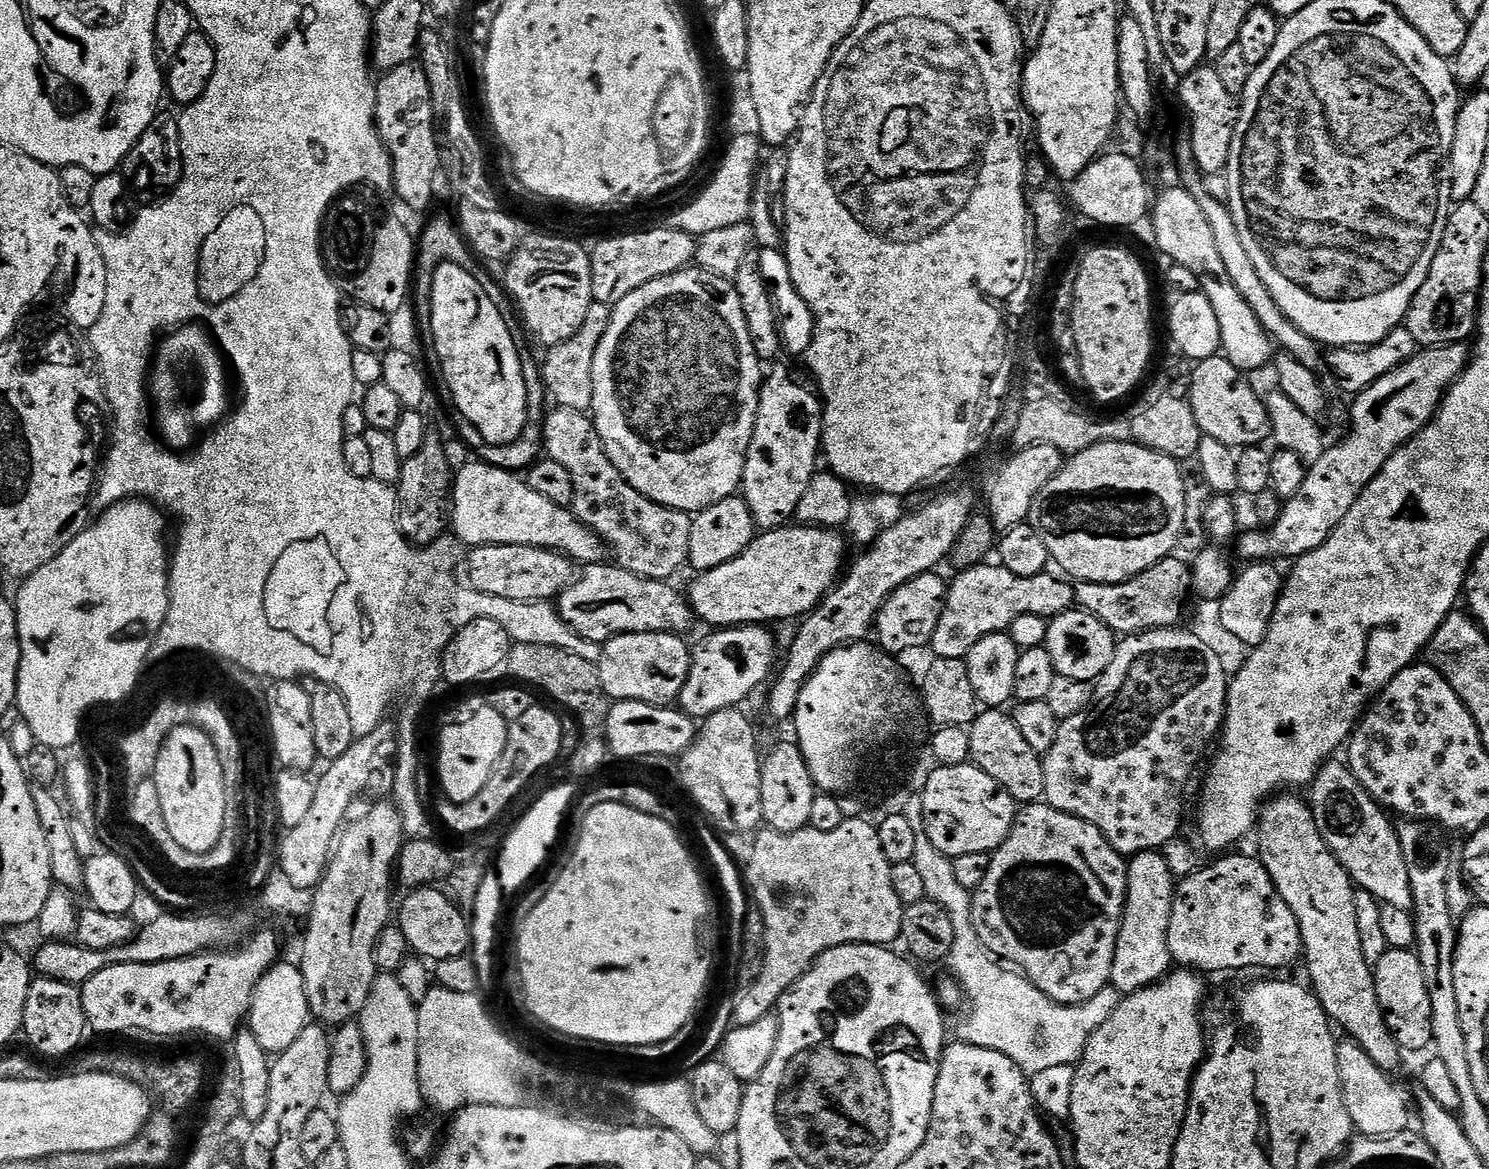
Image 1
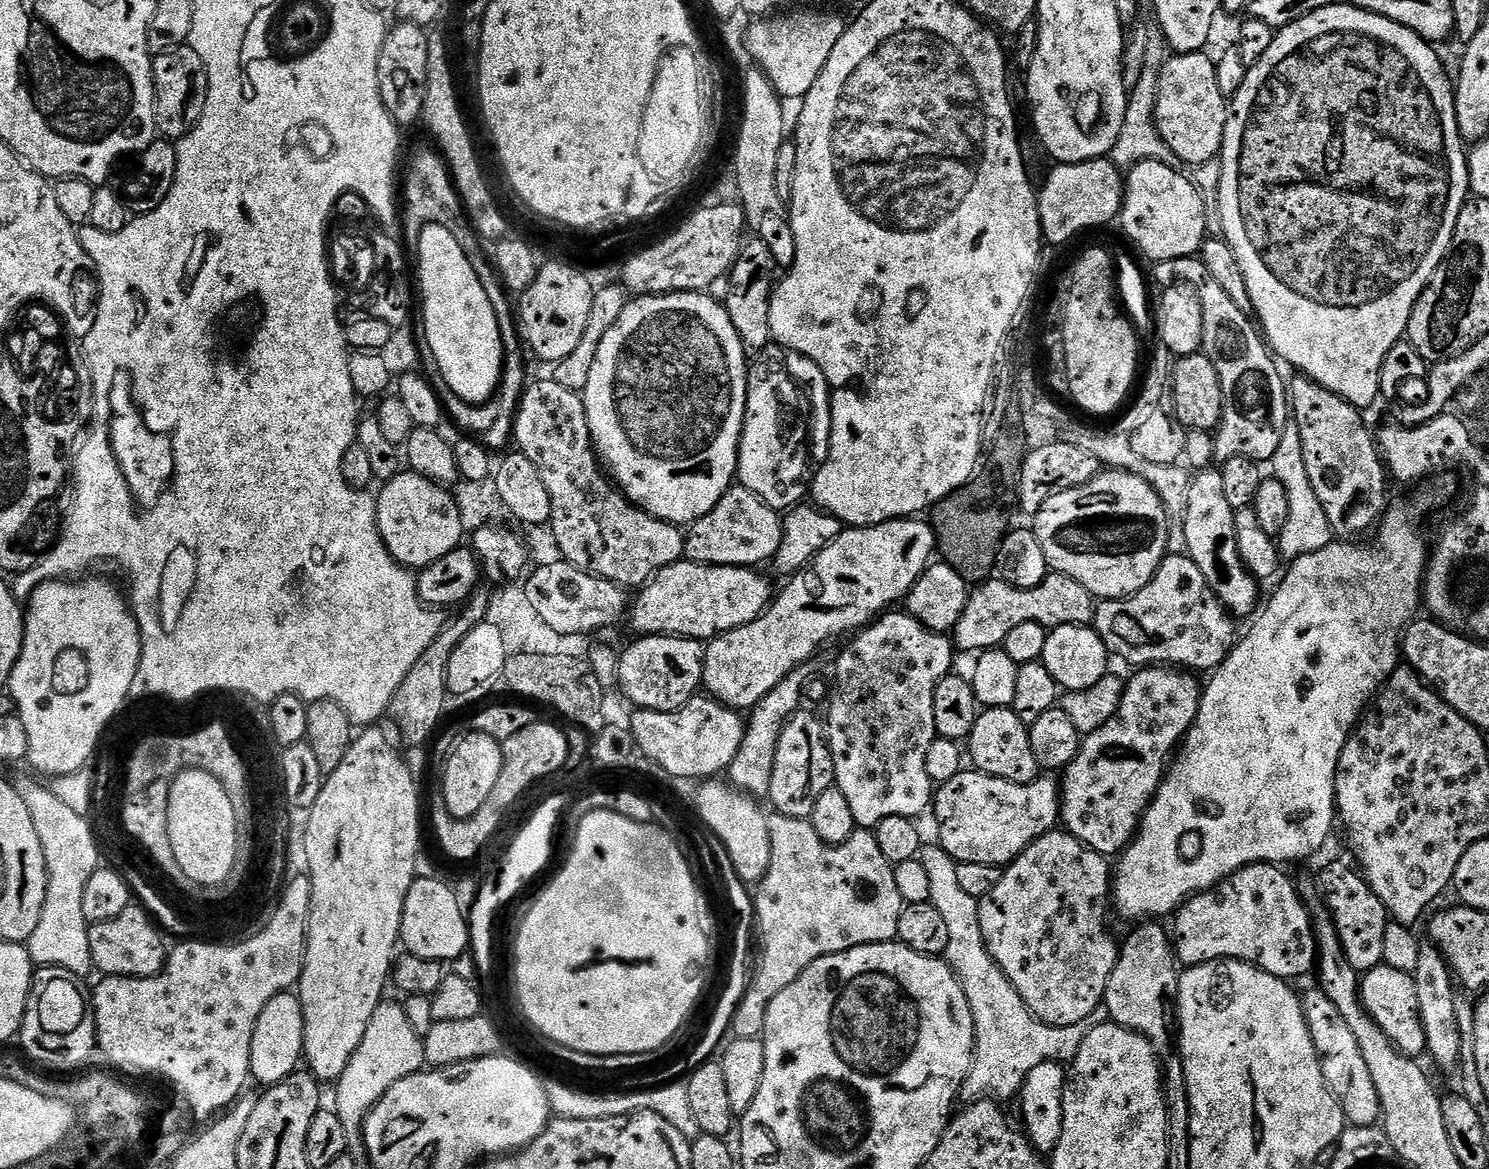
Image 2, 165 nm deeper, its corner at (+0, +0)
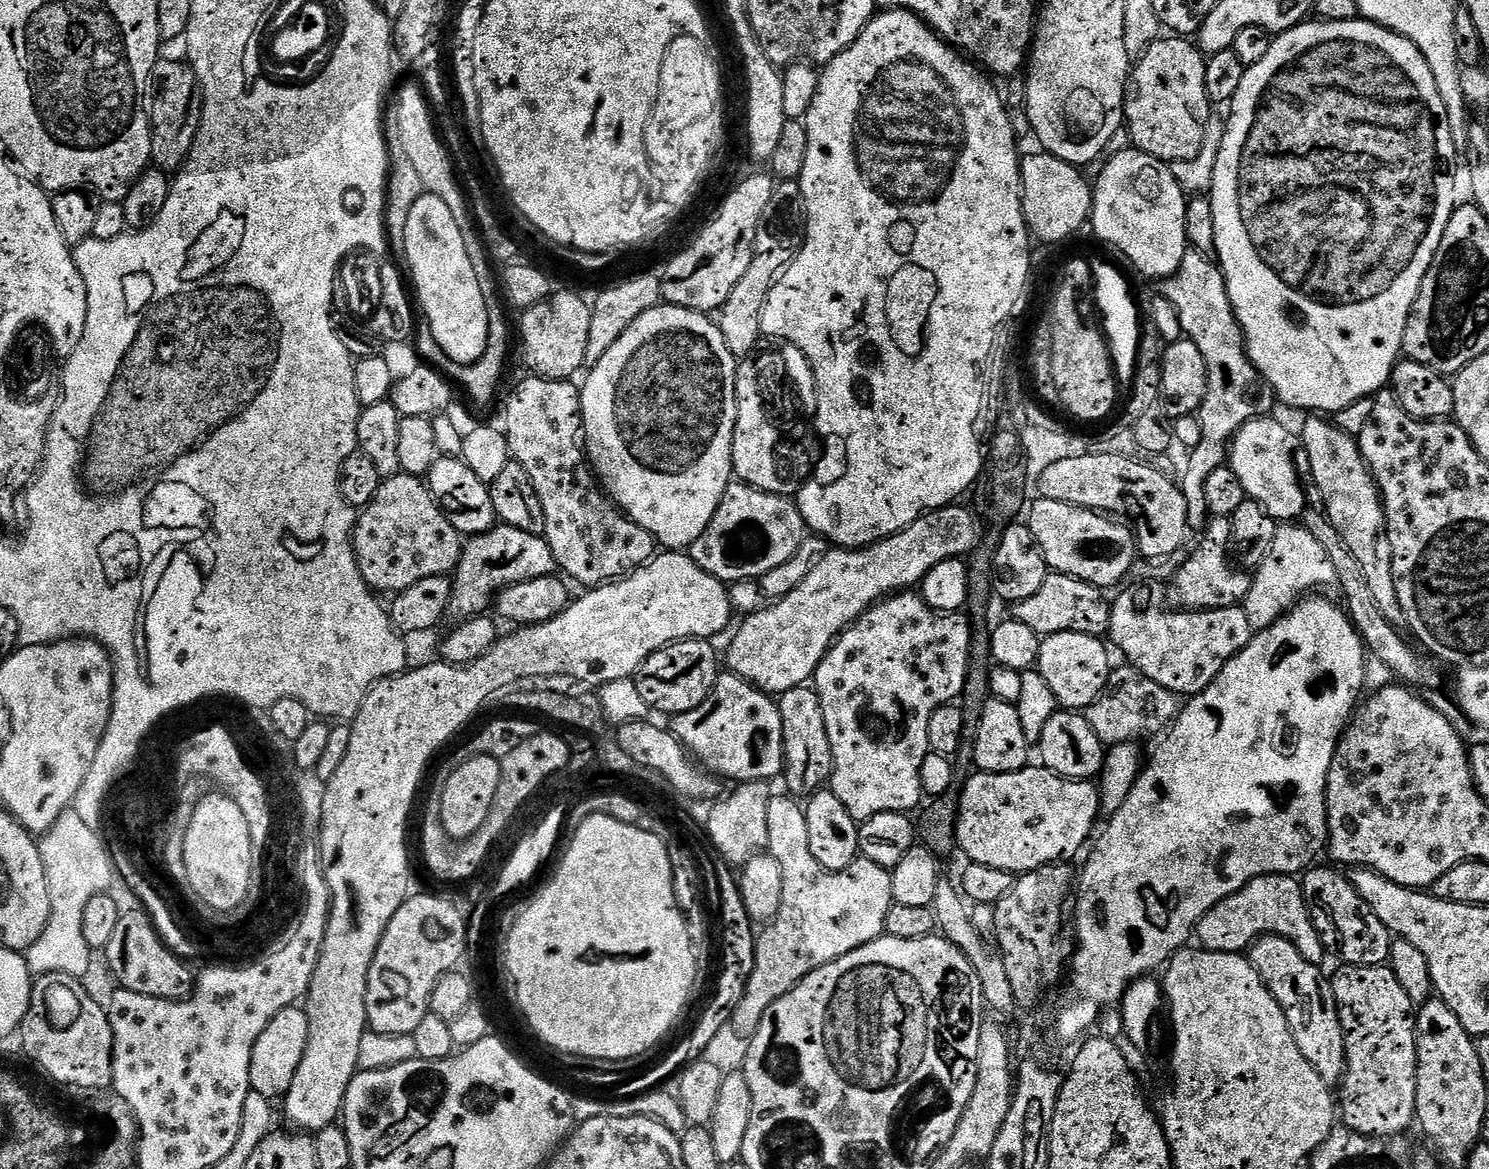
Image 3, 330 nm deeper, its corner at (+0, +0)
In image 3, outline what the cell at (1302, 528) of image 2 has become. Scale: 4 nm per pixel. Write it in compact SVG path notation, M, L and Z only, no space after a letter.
M1300 522L1281 523L1266 551L1268 557L1265 558L1260 573L1255 573L1250 594L1242 605L1254 630L1274 626L1309 594L1337 583L1334 565L1327 550Z

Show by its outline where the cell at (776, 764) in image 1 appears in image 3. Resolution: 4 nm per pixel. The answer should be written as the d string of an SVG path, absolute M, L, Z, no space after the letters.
M815 687L792 688L779 697L784 723L784 771L788 778L787 791L793 797L811 798L829 783L832 774L832 747L826 734L826 718L822 718L822 702Z

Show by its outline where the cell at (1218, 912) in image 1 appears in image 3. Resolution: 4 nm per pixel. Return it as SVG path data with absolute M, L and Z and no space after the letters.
M1259 876L1252 880L1241 892L1235 892L1233 896L1227 896L1217 908L1212 908L1204 917L1198 928L1198 940L1205 949L1210 952L1238 952L1243 953L1245 949L1256 943L1261 936L1285 936L1294 946L1298 946L1300 953L1307 958L1311 964L1323 965L1325 963L1326 949L1316 923L1312 920L1310 905L1304 899L1304 889L1301 881L1296 876Z

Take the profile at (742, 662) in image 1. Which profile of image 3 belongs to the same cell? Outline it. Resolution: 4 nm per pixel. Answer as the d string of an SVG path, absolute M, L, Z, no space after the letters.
M949 506L927 513L916 520L908 528L897 532L896 535L881 540L871 548L836 548L825 551L817 560L810 574L790 594L781 600L769 603L762 612L753 611L748 620L736 632L732 645L728 648L727 667L748 680L761 692L783 694L792 688L807 685L815 677L816 667L824 661L824 655L835 644L837 636L850 627L862 613L867 612L873 604L905 590L912 590L934 566L947 560L967 557L977 551L980 544L980 528L982 520L975 511L968 508Z

